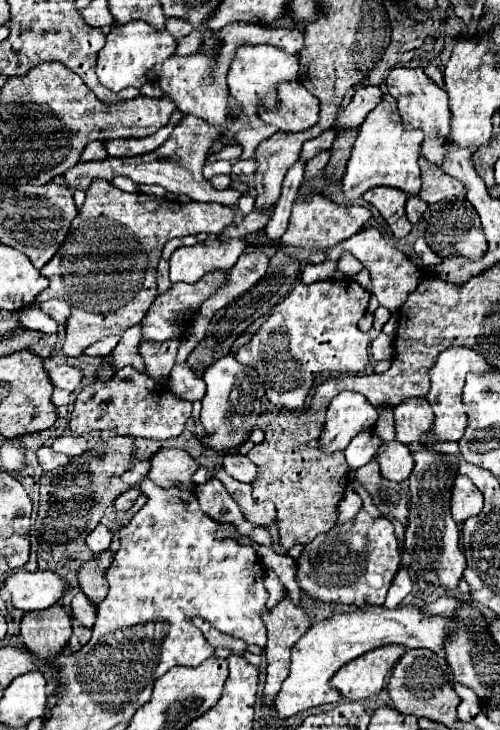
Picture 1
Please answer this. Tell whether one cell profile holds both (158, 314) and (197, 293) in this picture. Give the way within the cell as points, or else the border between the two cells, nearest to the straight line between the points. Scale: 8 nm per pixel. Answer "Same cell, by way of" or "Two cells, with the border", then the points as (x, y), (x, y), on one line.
Same cell, by way of (159, 311), (178, 306)

